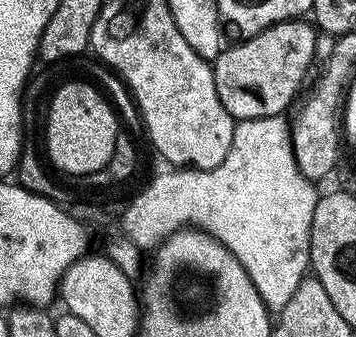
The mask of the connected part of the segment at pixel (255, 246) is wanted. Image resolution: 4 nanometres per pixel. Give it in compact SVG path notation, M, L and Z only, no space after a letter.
M285 116L239 121L232 135L232 147L224 155L224 163L214 169L174 167L171 173L154 177L120 214L121 232L136 247L144 251L160 245L172 233L187 227L197 227L210 233L248 271L260 299L271 311L280 311L296 295L296 287L310 269L310 232L312 215L316 211L320 193L315 182L300 171L290 142L290 121Z

